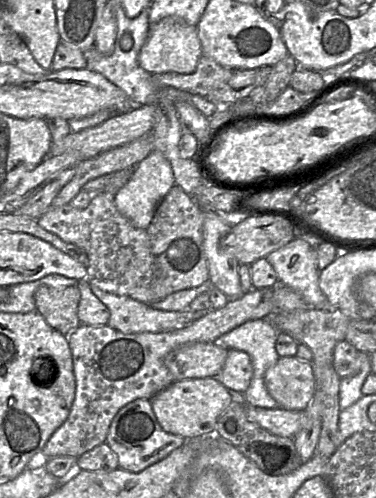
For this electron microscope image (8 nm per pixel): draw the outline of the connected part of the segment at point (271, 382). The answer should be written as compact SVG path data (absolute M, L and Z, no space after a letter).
M296 356L280 357L264 374L265 386L279 408L304 411L316 391L312 363Z

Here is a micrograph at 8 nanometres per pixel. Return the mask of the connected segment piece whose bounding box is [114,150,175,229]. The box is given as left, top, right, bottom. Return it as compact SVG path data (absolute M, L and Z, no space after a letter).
M152 150L136 165L132 176L117 191L114 196L114 204L117 210L135 227L146 229L154 216L158 204L174 185L175 179L169 161L162 152Z

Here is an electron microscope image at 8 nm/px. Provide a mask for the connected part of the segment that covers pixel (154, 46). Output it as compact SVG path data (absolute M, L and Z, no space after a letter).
M168 16L150 26L138 55L138 63L151 74L167 72L189 74L195 70L201 56L202 47L196 26L187 24L179 17Z

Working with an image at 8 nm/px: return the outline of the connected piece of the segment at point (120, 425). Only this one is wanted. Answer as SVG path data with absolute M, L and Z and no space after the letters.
M136 399L122 407L113 418L105 443L117 455L119 468L138 473L166 458L186 439L164 431L152 409L150 399Z

